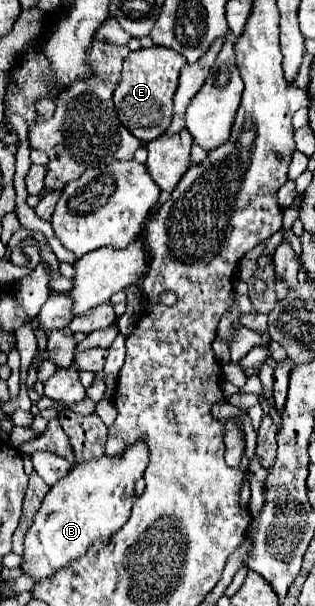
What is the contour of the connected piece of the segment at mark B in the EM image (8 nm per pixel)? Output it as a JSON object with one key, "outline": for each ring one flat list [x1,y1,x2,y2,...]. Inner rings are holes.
{"outline":[[143,441,129,447,119,459,99,457,97,461,79,463,67,479,51,487,35,513,33,525,25,535,25,551,21,569,39,583,43,577,55,575,67,563,83,557,95,541,107,543,129,519,133,507,133,485,143,475,149,461,149,451]]}

